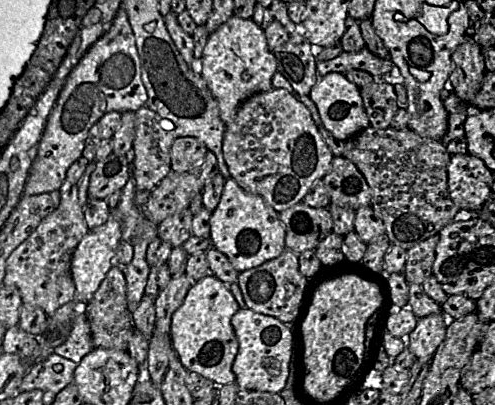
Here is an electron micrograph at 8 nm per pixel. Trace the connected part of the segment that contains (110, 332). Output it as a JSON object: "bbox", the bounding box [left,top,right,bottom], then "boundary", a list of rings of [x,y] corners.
{"bbox":[85,266,135,351],"boundary":[[[111,266],[99,288],[87,303],[85,315],[90,325],[93,348],[127,351],[128,342],[135,327],[132,313],[128,309],[126,281],[120,267]]]}

